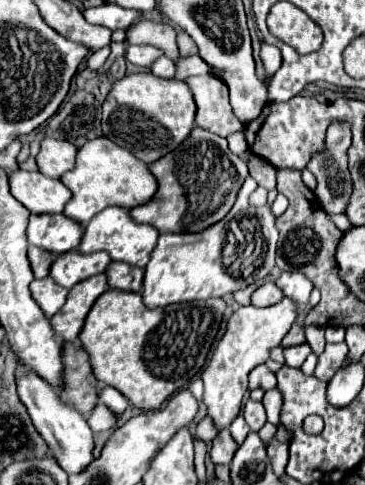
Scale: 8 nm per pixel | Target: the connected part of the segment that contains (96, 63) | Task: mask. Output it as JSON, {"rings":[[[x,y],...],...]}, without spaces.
{"rings":[[[106,46],[93,54],[91,54],[86,61],[86,66],[90,70],[97,71],[101,68],[111,53],[111,47]]]}

